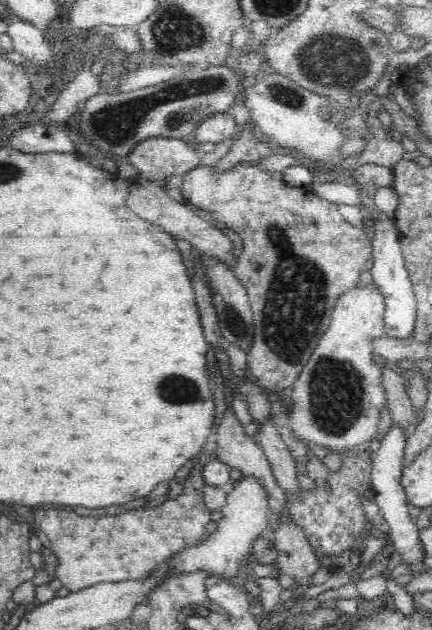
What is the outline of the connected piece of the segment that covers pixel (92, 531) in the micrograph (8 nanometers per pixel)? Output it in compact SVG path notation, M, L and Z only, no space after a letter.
M194 466L182 483L183 491L175 499L167 499L149 509L134 509L116 516L90 517L69 509L59 510L41 506L33 520L39 531L46 533L57 558L56 577L71 592L100 584L124 582L147 577L161 562L180 550L196 546L206 538L206 526L211 510L203 499L202 469Z

